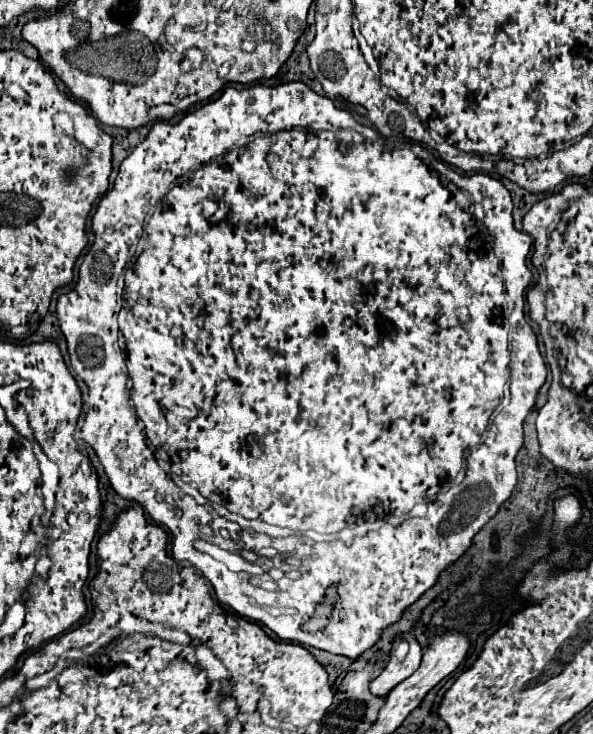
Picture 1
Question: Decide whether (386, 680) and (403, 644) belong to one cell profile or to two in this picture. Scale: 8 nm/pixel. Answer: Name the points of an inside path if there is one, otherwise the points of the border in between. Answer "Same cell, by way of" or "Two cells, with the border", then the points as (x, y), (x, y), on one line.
Same cell, by way of (396, 663)

